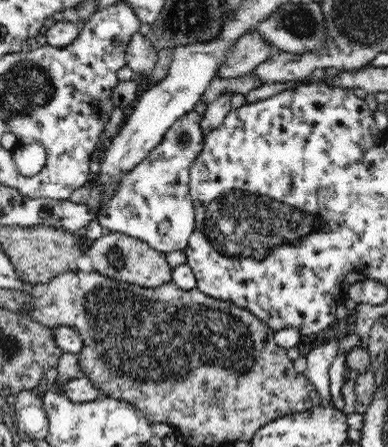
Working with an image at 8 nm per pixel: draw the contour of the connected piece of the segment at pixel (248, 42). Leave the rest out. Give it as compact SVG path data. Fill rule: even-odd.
M256 30L244 34L234 44L234 48L226 56L226 60L216 76L238 78L238 76L248 75L256 66L264 62L273 51L275 51L274 46L262 37L260 31Z

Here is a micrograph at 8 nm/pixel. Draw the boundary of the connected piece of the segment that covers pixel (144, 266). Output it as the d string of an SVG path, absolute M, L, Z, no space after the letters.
M108 233L94 240L86 251L92 261L92 272L97 272L110 280L119 280L141 286L142 288L158 288L171 281L172 268L166 263L164 254L153 250L146 242L138 238L128 237L122 233Z

